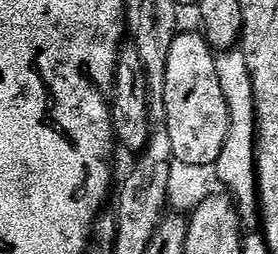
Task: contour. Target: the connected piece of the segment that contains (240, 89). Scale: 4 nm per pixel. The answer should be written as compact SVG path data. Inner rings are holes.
M240 49L223 52L217 56L217 76L229 107L228 138L214 166L214 173L228 187L233 197L243 230L258 231L261 228L260 196L257 185L257 115L255 113L255 89L247 57Z

